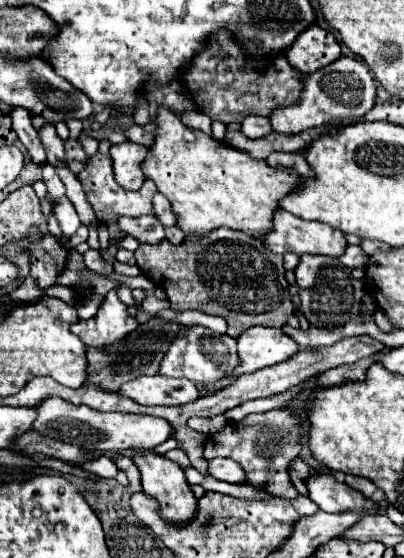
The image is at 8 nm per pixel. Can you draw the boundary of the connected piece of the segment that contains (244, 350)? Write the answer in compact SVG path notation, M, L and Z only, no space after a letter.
M254 326L240 334L238 352L240 366L232 372L232 376L256 372L260 368L284 362L298 352L298 344L282 328Z

